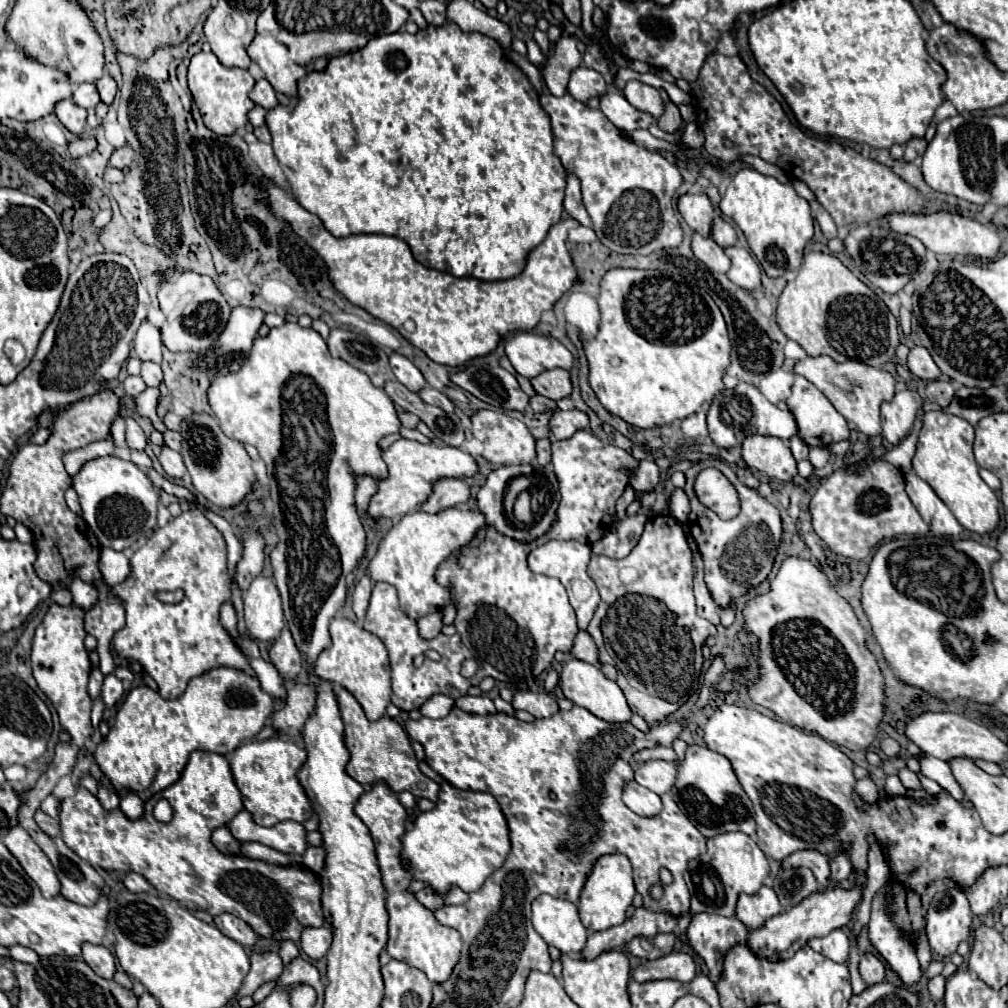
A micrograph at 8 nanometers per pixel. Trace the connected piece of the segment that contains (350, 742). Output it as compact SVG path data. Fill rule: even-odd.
M335 688L335 696L337 696L337 704L339 704L339 712L341 712L341 720L345 724L345 734L343 734L343 742L351 754L345 770L347 774L357 780L359 784L377 784L377 782L385 782L389 784L389 788L393 792L403 792L409 790L415 798L429 798L429 800L437 800L439 796L439 784L435 784L431 778L427 778L415 760L415 752L411 748L409 736L403 730L403 726L399 722L395 722L389 716L383 716L377 722L369 722L361 704L355 700L355 696L345 690L345 688Z

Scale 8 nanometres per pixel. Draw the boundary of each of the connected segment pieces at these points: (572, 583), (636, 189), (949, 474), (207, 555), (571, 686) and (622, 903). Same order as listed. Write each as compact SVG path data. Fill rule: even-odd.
M549 540L547 544L535 548L529 554L529 568L533 574L545 574L545 576L553 576L559 578L561 584L565 586L567 594L569 594L569 602L577 614L577 624L579 628L587 628L589 620L593 618L593 612L599 604L599 592L595 582L587 576L587 564L589 564L589 556L591 556L591 548L587 544L581 542L559 542L559 540Z
M542 94L540 104L551 118L553 138L555 138L555 154L563 162L567 172L573 172L581 180L583 204L593 222L593 230L597 238L619 254L651 254L655 250L679 246L683 240L683 232L679 220L675 216L671 198L673 192L681 184L679 168L665 160L657 150L647 150L635 144L631 138L623 136L601 110L591 110L583 102L575 100L571 94L561 98L553 94Z
M943 410L925 412L921 422L917 452L913 456L915 474L935 490L963 528L977 534L995 530L999 524L999 500L979 476L979 466L973 456L973 426Z
M197 508L183 512L181 516L171 520L145 546L135 550L135 554L131 556L129 578L117 584L113 592L123 600L125 614L127 614L125 628L113 636L113 648L125 660L139 662L145 668L145 672L157 682L159 694L163 698L169 698L169 700L179 698L185 692L191 678L201 676L219 666L237 668L249 676L255 676L255 670L249 666L249 660L237 648L229 632L219 622L219 606L231 598L231 582L229 582L229 572L227 572L227 550L225 550L225 540L221 532ZM177 588L185 592L183 602L165 604L157 600L157 592L167 592L167 590L177 590Z
M569 658L563 664L563 670L559 674L559 688L563 690L563 696L569 698L573 704L587 708L591 714L595 714L601 720L607 722L629 722L631 718L631 708L621 692L621 688L617 686L617 682L607 680L601 670L589 662L577 660L577 658Z
M625 854L599 856L591 868L591 874L585 880L579 898L579 916L583 926L589 930L607 930L623 924L627 918L627 908L633 902L633 896L635 896L635 884L629 858Z

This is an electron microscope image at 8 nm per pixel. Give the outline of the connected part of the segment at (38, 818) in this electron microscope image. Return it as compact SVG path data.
M37 810L37 812L35 812L35 822L37 822L37 826L39 826L47 836L57 836L57 834L59 834L59 822L57 822L57 818L51 818L51 816L43 814L41 810Z

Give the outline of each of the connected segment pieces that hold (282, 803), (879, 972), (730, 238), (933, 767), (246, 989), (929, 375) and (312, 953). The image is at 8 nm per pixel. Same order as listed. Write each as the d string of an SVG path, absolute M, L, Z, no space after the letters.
M267 738L261 742L241 744L229 760L233 780L243 796L245 810L259 826L275 826L283 820L305 822L313 814L313 804L299 782L299 770L307 762L307 750L283 738Z
M867 952L859 960L859 972L861 972L861 978L865 980L867 986L879 984L885 980L885 962L881 958L873 956L871 952Z
M715 216L713 218L713 224L711 224L711 238L721 246L721 248L727 248L727 246L733 246L737 242L737 234L735 234L735 228L725 222L723 218Z
M919 754L917 760L919 760L919 764L921 764L921 774L923 774L923 776L935 780L935 782L937 782L943 790L947 790L947 792L949 792L957 802L961 800L963 806L973 808L971 802L965 798L965 794L963 794L961 786L957 784L957 780L953 778L951 768L949 768L949 764L947 764L945 760L933 758L933 756L929 756L929 754L927 754L927 756L925 756L925 754Z
M275 952L265 954L251 954L251 970L237 994L237 1000L241 996L251 996L259 986L267 982L275 982L283 972L283 962Z
M923 346L911 348L909 358L907 358L907 366L909 366L911 374L917 376L917 378L921 378L921 380L937 380L939 374L941 374L939 368L937 368L937 364L933 362L931 354Z
M327 926L321 928L305 928L301 934L301 950L311 960L325 958L327 950L331 946L331 930Z

